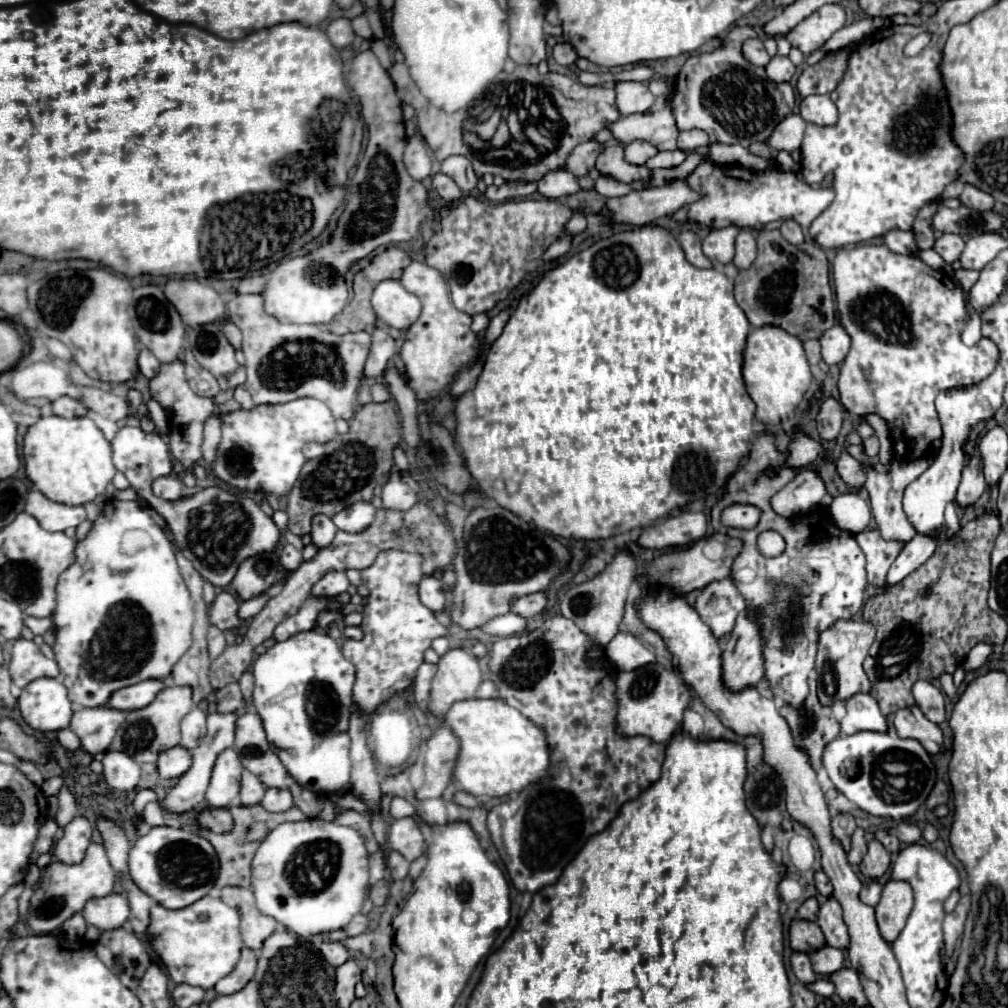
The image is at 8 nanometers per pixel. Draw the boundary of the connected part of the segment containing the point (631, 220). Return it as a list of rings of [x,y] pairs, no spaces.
[[[674,180],[660,188],[646,188],[640,192],[632,190],[628,196],[610,198],[606,208],[614,210],[614,220],[618,222],[644,226],[656,218],[670,216],[700,198],[702,194],[696,192],[686,180]]]

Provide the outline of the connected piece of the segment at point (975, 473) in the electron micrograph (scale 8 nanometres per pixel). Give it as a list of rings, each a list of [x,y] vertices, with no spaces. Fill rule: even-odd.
[[[974,456],[964,466],[962,482],[960,482],[956,500],[960,506],[972,506],[986,492],[986,488],[988,488],[988,484],[986,484],[986,478],[982,474],[982,462],[980,462],[980,458]]]

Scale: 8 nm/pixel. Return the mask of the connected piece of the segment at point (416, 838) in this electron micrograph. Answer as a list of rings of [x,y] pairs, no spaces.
[[[398,818],[388,832],[388,848],[400,852],[408,862],[424,854],[424,838],[414,818]]]

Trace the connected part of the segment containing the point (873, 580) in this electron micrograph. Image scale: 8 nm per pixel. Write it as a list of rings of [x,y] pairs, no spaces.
[[[878,528],[862,530],[854,534],[854,540],[862,548],[866,556],[866,576],[868,584],[874,588],[886,586],[886,574],[896,556],[902,552],[904,542],[900,540],[884,540]]]

